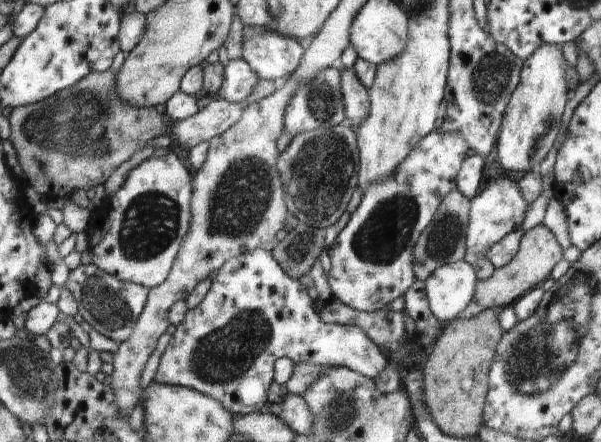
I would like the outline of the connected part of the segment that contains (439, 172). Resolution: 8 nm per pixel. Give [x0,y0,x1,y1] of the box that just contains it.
[328,130,470,312]

